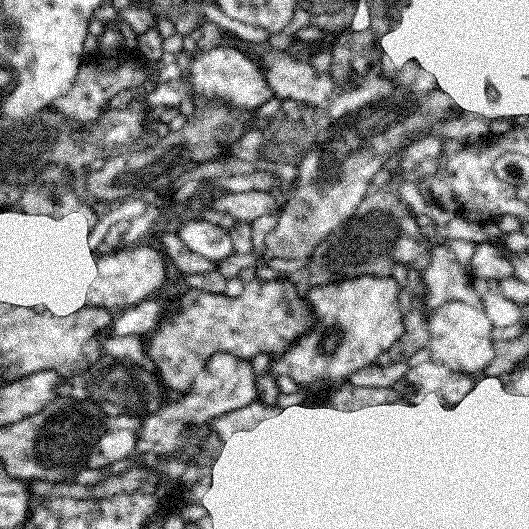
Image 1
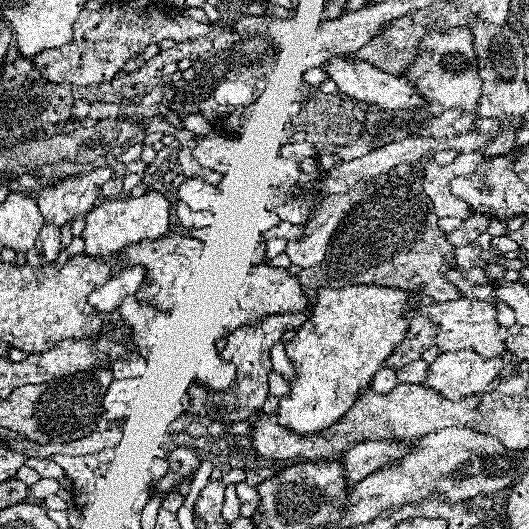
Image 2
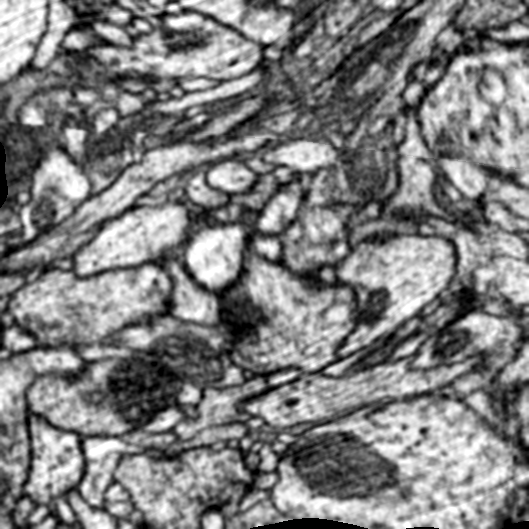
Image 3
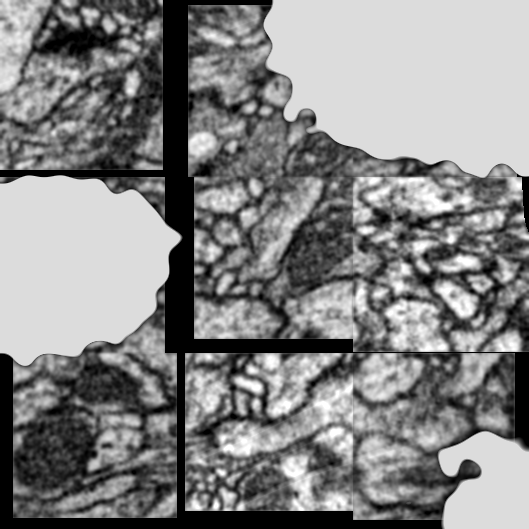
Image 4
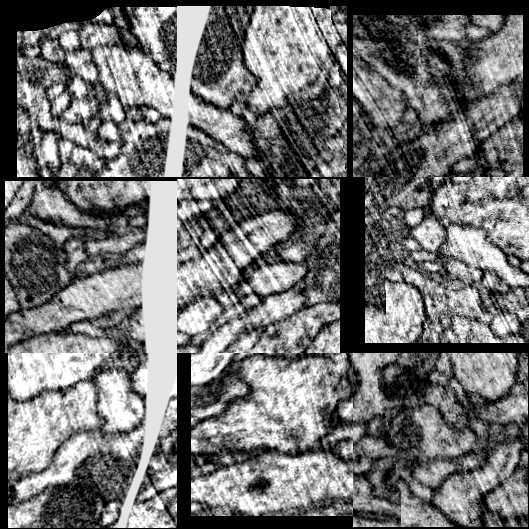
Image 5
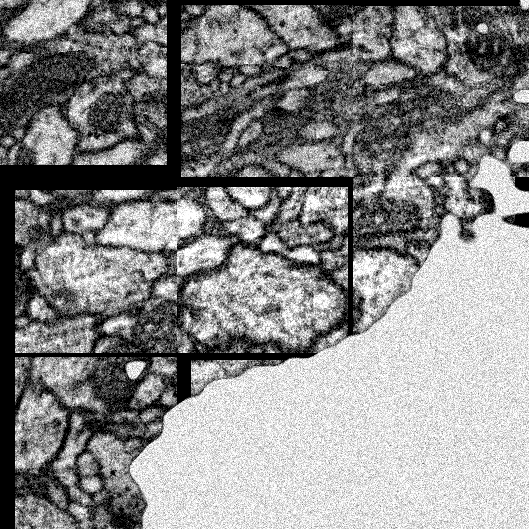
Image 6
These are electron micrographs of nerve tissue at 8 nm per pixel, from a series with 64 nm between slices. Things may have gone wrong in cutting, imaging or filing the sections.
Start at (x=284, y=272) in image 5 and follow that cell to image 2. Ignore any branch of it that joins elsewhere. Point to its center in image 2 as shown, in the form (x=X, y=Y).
(x=222, y=155)

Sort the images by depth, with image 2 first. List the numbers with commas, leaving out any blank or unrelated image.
2, 4, 1, 6, 3, 5

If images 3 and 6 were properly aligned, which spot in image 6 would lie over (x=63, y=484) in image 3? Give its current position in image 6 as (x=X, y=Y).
(x=35, y=449)

